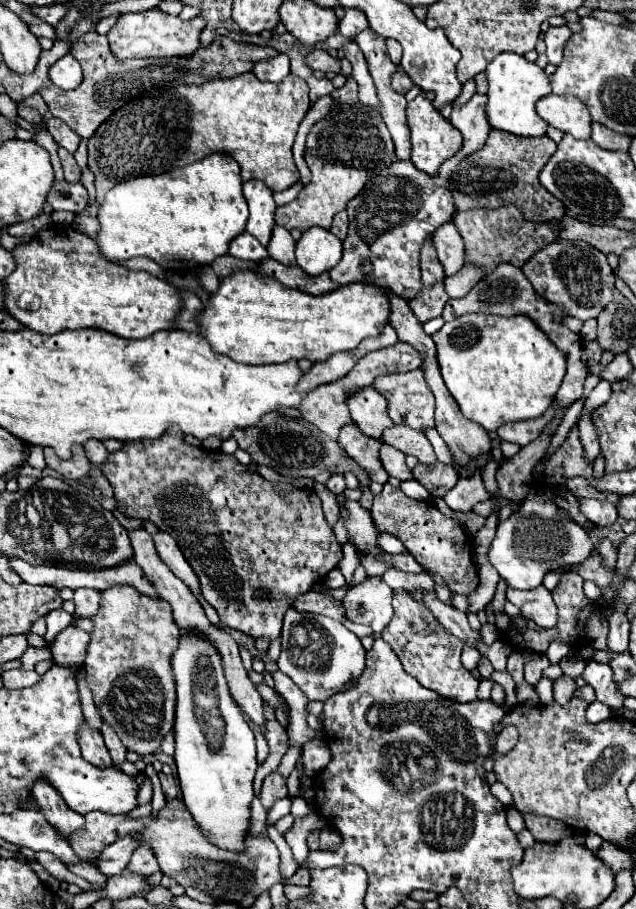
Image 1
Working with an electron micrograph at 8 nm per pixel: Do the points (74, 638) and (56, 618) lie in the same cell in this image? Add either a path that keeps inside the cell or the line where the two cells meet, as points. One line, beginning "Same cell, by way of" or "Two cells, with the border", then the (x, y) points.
Two cells, with the border (49, 645), (58, 636), (58, 633), (61, 633), (66, 627), (69, 627), (71, 624), (74, 623)

